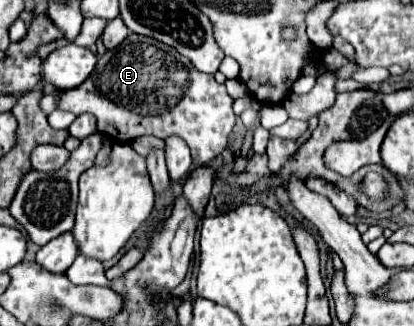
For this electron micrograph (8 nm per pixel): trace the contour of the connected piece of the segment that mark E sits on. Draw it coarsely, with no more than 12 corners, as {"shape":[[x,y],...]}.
{"shape":[[129,33],[57,109],[129,143],[179,135],[209,165],[233,99],[169,45]]}

